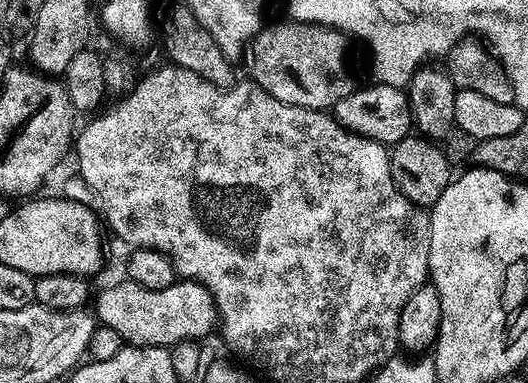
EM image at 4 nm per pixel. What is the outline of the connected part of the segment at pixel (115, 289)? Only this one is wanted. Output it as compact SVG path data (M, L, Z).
M131 281L112 283L95 292L94 315L103 326L115 329L125 344L134 347L163 347L171 349L175 343L204 341L218 323L212 295L195 281L177 281L166 289L142 289Z

